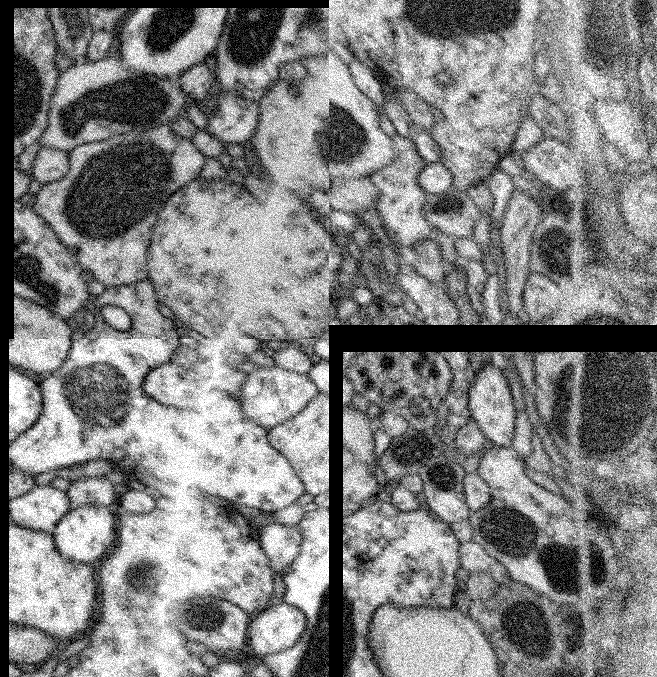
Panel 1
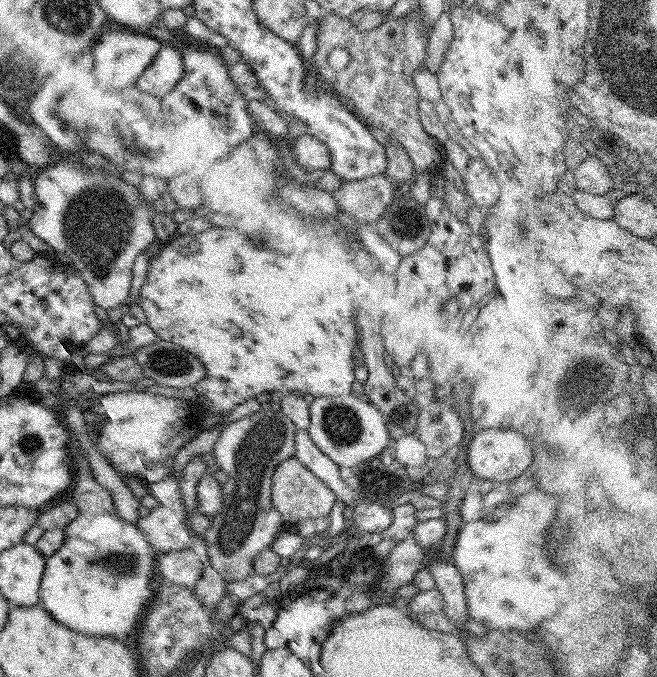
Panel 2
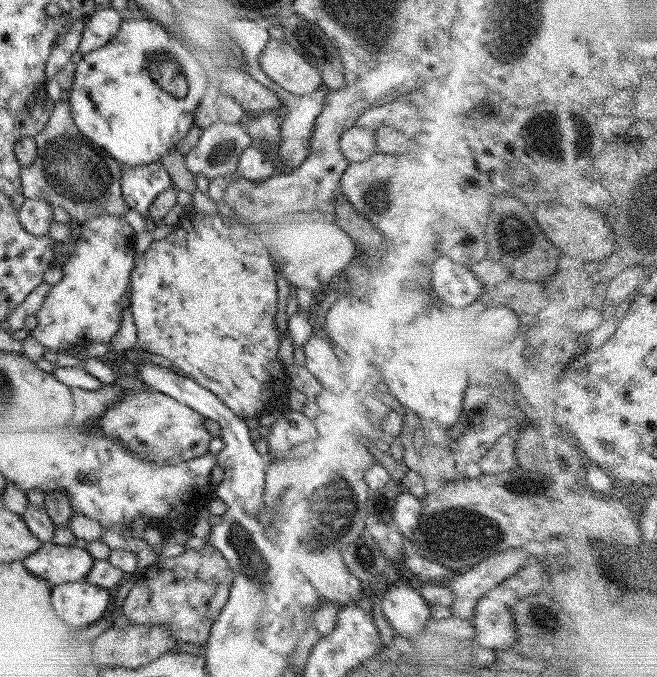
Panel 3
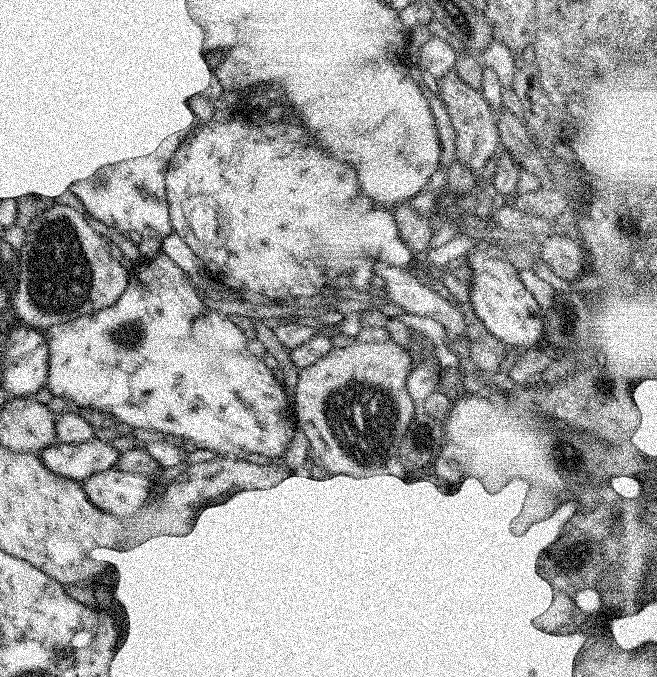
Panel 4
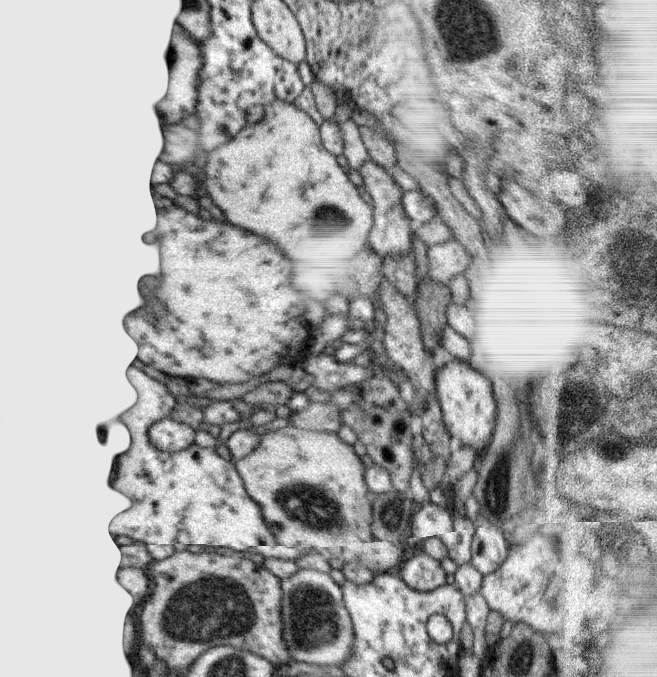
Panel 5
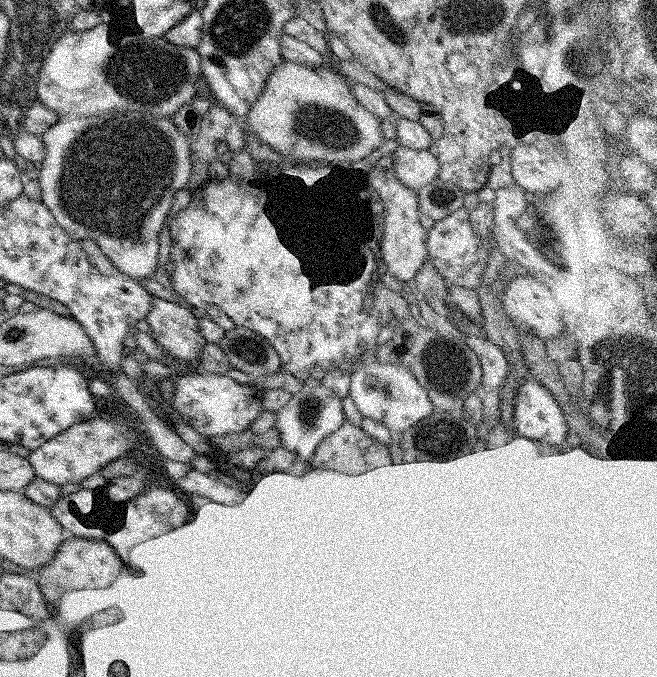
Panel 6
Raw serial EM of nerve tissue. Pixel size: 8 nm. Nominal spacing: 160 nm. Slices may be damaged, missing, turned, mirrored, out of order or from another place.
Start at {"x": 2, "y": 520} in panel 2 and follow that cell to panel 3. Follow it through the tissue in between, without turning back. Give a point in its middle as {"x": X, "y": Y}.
{"x": 103, "y": 481}

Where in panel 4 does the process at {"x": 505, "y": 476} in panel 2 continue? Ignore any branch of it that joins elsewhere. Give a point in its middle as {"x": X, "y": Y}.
{"x": 507, "y": 309}

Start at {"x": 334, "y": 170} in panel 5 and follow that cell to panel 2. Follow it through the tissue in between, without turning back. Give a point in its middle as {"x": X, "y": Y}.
{"x": 247, "y": 176}

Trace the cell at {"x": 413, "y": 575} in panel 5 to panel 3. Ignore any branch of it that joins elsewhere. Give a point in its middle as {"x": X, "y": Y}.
{"x": 358, "y": 637}

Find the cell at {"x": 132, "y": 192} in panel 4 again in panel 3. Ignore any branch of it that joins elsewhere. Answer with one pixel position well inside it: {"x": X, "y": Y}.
{"x": 84, "y": 307}

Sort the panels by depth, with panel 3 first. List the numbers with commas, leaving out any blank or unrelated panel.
3, 4, 5, 1, 6, 2

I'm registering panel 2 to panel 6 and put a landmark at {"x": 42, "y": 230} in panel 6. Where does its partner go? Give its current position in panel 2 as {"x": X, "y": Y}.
{"x": 28, "y": 270}

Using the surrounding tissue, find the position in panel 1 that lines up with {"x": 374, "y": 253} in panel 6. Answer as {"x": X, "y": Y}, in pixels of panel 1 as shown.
{"x": 366, "y": 243}

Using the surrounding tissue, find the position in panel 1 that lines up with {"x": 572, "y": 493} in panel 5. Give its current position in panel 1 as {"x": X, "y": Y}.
{"x": 603, "y": 473}

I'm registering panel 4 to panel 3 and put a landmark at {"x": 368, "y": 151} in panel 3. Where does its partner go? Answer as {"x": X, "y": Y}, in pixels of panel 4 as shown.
{"x": 446, "y": 53}

